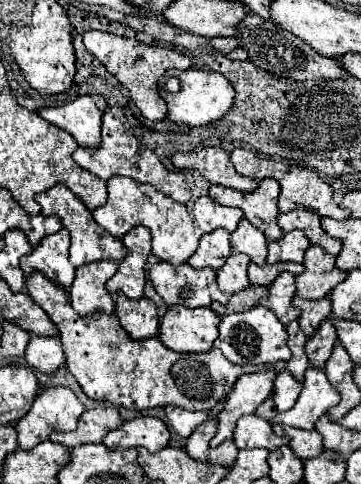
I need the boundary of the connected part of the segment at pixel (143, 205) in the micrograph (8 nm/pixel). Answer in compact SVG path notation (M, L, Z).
M112 176L108 180L108 200L106 204L98 206L92 214L94 220L116 238L122 238L130 228L138 224L146 226L152 232L152 254L172 264L186 262L198 246L194 218L188 208L158 192L152 184L140 184L128 176Z

